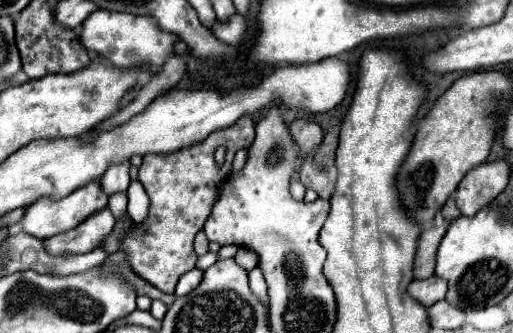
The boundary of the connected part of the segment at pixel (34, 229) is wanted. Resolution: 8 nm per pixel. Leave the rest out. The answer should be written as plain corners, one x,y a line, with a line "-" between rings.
96,181
96,185
86,185
84,189
76,189
76,193
72,193
72,197
64,197
64,201
36,201
36,203
28,205
28,209
24,211
24,217
20,221
22,231
32,237
38,237
38,239
48,239
48,237
54,237
68,229
74,229
76,225
80,225
84,219
88,219
92,213
104,209
106,205
108,205
108,197
100,189
100,183

